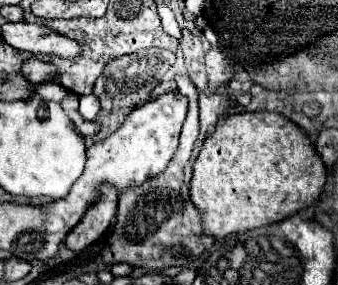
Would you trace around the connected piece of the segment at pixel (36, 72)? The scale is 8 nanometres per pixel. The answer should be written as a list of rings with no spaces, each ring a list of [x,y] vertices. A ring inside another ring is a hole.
[[[35,56],[23,62],[21,74],[31,82],[51,82],[53,80],[53,70],[49,66],[45,66],[45,62],[41,62]]]

